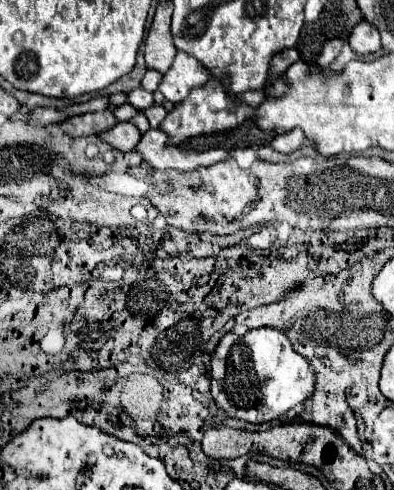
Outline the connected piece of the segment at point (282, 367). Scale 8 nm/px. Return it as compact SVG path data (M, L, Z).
M255 328L237 336L227 332L211 356L211 394L217 406L233 418L261 424L279 418L289 408L305 402L315 390L311 362L293 350L289 338L277 328Z

